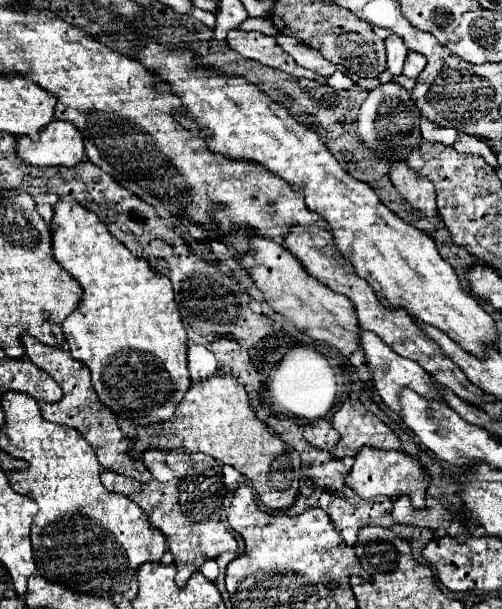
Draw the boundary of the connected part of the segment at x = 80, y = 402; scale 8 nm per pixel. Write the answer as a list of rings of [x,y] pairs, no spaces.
[[[23,335],[21,341],[25,345],[26,356],[34,364],[39,365],[39,369],[49,373],[59,383],[59,387],[65,393],[59,403],[41,405],[43,419],[47,419],[51,423],[75,427],[89,441],[89,445],[97,453],[97,459],[99,459],[103,469],[111,469],[111,471],[121,473],[125,477],[133,477],[139,483],[151,481],[151,473],[147,471],[143,461],[131,459],[131,455],[129,455],[129,439],[125,439],[125,435],[121,433],[121,429],[117,425],[117,417],[105,405],[101,405],[101,401],[97,399],[97,393],[95,393],[95,389],[91,385],[89,369],[83,363],[75,361],[67,347],[47,347],[47,345],[43,345],[41,341],[37,341],[31,335]]]

